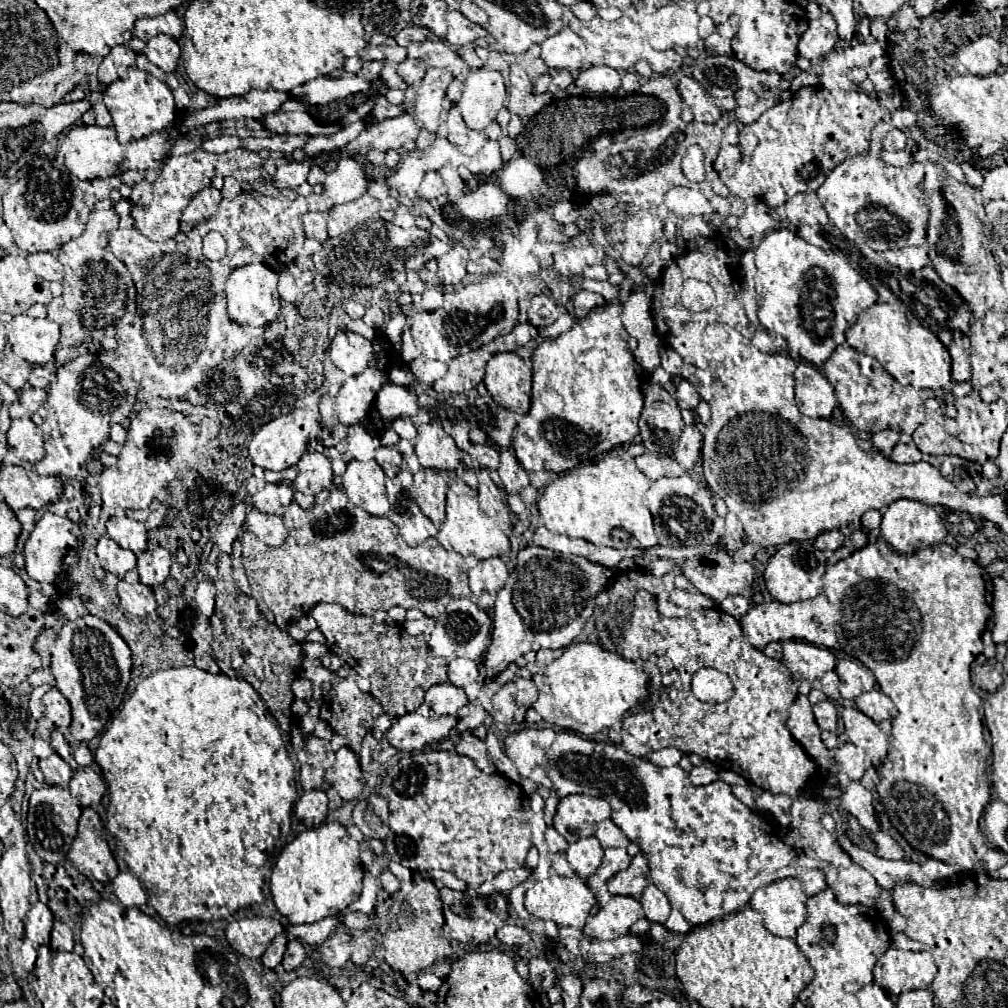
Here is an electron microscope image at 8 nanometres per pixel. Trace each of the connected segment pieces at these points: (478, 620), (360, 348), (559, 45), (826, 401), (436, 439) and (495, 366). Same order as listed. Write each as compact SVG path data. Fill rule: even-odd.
M458 598L458 600L452 600L446 606L446 612L436 618L436 624L432 626L432 634L426 640L426 644L430 648L430 654L434 656L440 656L446 660L452 660L458 656L474 660L486 650L490 642L488 636L490 636L490 620L486 612L478 608L472 598Z
M338 332L328 346L328 354L330 354L332 364L340 372L348 376L356 376L368 364L370 344L354 332Z
M564 28L540 44L540 58L552 70L580 70L586 58L586 44L572 30Z
M798 362L794 372L794 398L804 416L830 418L837 405L835 391L828 380L810 364Z
M420 424L414 440L414 452L422 468L456 470L462 462L454 440L438 424Z
M498 352L486 364L484 386L496 404L524 416L530 408L530 360L516 352Z

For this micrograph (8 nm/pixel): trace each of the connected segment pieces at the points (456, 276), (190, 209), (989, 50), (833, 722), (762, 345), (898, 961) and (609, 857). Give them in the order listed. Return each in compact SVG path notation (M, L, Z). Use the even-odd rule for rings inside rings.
M450 246L450 250L438 258L438 278L440 284L458 288L466 278L468 250L462 246Z
M206 186L202 188L198 194L192 196L192 200L188 202L188 206L182 210L182 222L188 224L188 226L194 226L206 218L210 218L216 208L218 208L218 202L220 202L220 190L212 188L212 186Z
M980 36L974 42L962 46L956 54L958 64L962 64L970 74L992 74L1000 66L1000 42L992 36Z
M824 700L820 704L814 704L812 706L812 712L814 712L814 718L816 718L816 724L822 728L822 730L832 730L838 733L840 731L838 727L838 710L834 703L830 700Z
M766 330L756 332L754 338L752 338L752 344L754 344L758 350L762 350L764 354L776 354L776 350L774 350L774 342L772 342L772 336L770 336Z
M888 948L874 966L874 980L890 994L904 994L910 990L930 988L936 974L936 962L930 952L912 952Z
M606 848L604 850L604 858L602 858L602 864L598 866L598 870L594 872L592 880L584 880L586 886L590 890L596 890L600 888L602 884L606 884L616 872L622 872L624 868L628 868L628 854L624 848Z

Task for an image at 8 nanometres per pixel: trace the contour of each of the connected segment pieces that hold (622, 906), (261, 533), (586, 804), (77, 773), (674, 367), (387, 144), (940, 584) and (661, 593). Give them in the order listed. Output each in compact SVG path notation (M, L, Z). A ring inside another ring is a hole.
M610 896L596 914L588 916L584 932L598 940L610 940L626 934L638 918L642 918L642 910L632 896Z
M250 508L246 512L246 528L250 532L254 532L268 546L280 546L284 542L284 536L286 536L282 516L264 514L264 512L258 512L256 508Z
M570 794L560 800L552 828L562 834L568 844L574 844L582 836L594 836L596 824L608 816L610 806L606 800L586 794Z
M78 766L74 770L72 780L68 782L68 792L70 792L72 800L76 800L76 804L80 804L80 808L86 808L100 800L102 792L104 792L104 784L94 770L90 770L88 766Z
M670 348L660 350L660 360L662 360L662 368L664 368L668 374L672 374L672 376L680 374L680 370L682 370L682 366L684 366L680 354L674 352L674 350L670 350Z
M402 114L396 118L382 120L378 124L366 126L340 156L362 154L366 156L370 150L398 150L408 142L414 142L418 136L418 126L410 114Z
M874 542L874 544L866 544L862 550L856 550L852 556L838 562L836 566L830 566L824 574L824 590L818 596L814 596L812 600L802 600L802 602L794 602L794 604L782 604L778 600L764 602L764 604L754 604L754 606L750 606L750 610L746 612L746 616L740 622L742 630L748 636L748 642L758 650L762 650L770 642L806 640L806 642L812 642L816 646L844 650L850 658L864 664L874 674L874 680L878 682L880 692L884 696L888 696L898 710L898 716L892 720L892 730L888 734L888 756L886 756L886 762L882 764L882 768L878 770L880 784L876 786L876 794L878 794L878 800L882 804L882 810L884 810L888 822L892 824L892 828L896 830L896 834L910 848L914 848L914 850L918 850L924 856L930 856L934 860L954 864L962 870L976 870L978 862L982 860L982 856L988 850L986 842L984 842L984 836L980 836L980 832L978 832L978 820L980 820L980 816L984 814L984 808L990 802L990 794L988 794L988 786L986 786L986 770L984 770L990 748L986 746L984 736L982 736L982 720L980 720L980 714L978 714L980 696L974 692L974 688L970 684L970 676L968 676L970 662L982 650L980 634L982 634L982 630L988 622L988 614L992 613L992 607L986 600L987 594L991 593L992 589L989 584L985 584L984 573L986 574L986 571L982 566L978 566L978 563L974 560L960 558L956 554L956 550L948 544L936 544L934 550L924 548L916 554L900 554L900 552L894 552L886 542Z
M628 570L624 572L622 576L616 578L616 582L608 588L608 596L610 596L610 602L602 608L594 608L590 620L586 622L586 628L584 628L584 636L582 640L584 642L590 642L590 644L596 644L608 652L616 652L620 654L620 648L622 648L622 638L624 638L624 628L628 626L628 620L630 620L630 612L632 612L632 598L638 590L646 590L652 598L656 598L658 606L660 606L660 614L662 616L676 616L678 614L678 608L668 600L668 592L674 588L672 584L672 574L664 574L664 576L648 576L648 572L642 572L642 570Z

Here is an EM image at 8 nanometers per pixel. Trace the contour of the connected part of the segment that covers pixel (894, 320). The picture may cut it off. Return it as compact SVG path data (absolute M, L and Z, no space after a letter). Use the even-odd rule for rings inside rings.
M876 302L872 308L864 310L852 328L848 328L846 344L874 358L880 368L884 368L902 386L938 390L950 384L950 356L942 350L936 336L928 328L910 322L894 304Z

